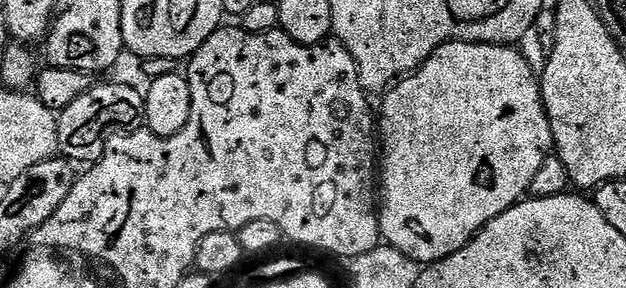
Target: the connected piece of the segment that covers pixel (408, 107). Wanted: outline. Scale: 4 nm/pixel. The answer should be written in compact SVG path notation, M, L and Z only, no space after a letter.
M443 43L437 51L431 55L424 64L417 69L417 71L412 72L411 75L405 75L399 80L383 96L384 108L379 108L378 111L378 135L382 140L382 202L379 204L378 210L380 213L380 233L383 242L389 247L398 249L406 257L410 257L418 265L431 265L442 261L446 257L450 257L450 253L458 253L458 249L462 249L470 242L474 236L478 234L484 226L490 221L494 221L494 217L498 217L502 213L506 213L506 209L510 209L514 204L521 202L531 192L532 182L534 181L534 176L537 175L538 169L542 166L542 161L546 161L554 151L554 144L552 142L552 130L550 129L550 121L548 120L548 114L544 108L544 98L540 92L540 81L536 74L534 74L530 65L520 54L519 50L515 46L505 45L502 43Z

